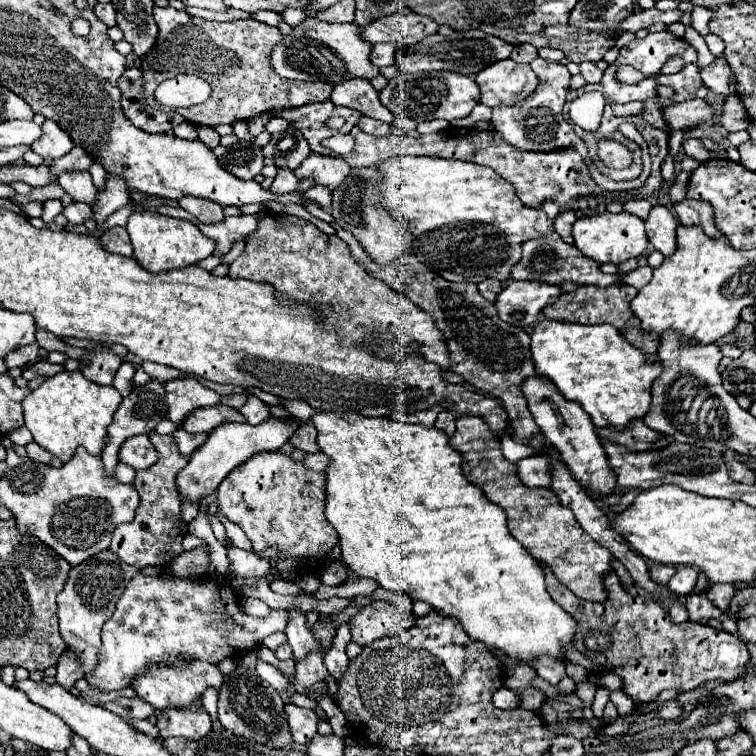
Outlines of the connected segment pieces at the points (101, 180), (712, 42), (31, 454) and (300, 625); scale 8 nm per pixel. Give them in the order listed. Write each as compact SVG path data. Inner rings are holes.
M94 163L89 168L89 172L92 176L94 185L100 191L104 189L105 178L107 178L107 172L105 169L99 164Z
M708 34L706 38L706 44L708 44L708 48L710 48L710 52L718 58L718 56L722 56L724 54L724 40L720 38L720 36L714 36L714 34Z
M30 442L30 444L26 446L26 450L28 450L28 458L32 458L32 460L36 460L36 462L44 462L44 464L50 464L50 466L54 466L54 468L60 468L60 466L62 466L60 458L56 458L56 456L50 454L50 452L46 452L46 450L40 448L36 442Z
M292 608L288 610L288 626L286 626L286 634L288 634L288 644L294 650L294 660L302 660L308 652L320 648L314 634L310 632L308 624L306 624L306 612Z

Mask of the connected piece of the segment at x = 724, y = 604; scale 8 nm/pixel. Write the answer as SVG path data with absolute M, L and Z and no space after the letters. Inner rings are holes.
M712 584L708 590L708 600L720 608L722 614L728 614L728 602L732 600L734 586L732 584Z

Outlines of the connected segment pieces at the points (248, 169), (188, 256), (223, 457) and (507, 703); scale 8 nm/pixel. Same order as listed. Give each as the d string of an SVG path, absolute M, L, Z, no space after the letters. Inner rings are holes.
M238 140L232 146L216 146L214 154L224 170L230 174L242 178L242 180L252 180L256 174L260 174L264 166L264 154L262 148L254 146L252 142Z
M134 212L126 224L126 230L130 234L132 250L134 250L134 260L148 272L160 274L176 268L184 268L188 264L196 264L204 258L208 258L216 244L214 240L206 238L192 222L186 220L176 220L170 216L162 214L152 214L152 212Z
M276 416L266 418L262 424L252 426L252 424L224 424L218 426L210 432L208 440L192 454L188 466L184 470L180 470L176 482L180 488L180 494L190 500L190 502L200 502L204 496L212 494L218 484L242 462L246 462L250 456L258 454L258 452L266 452L266 450L280 450L290 436L298 430L298 420L296 418L286 418L280 420Z
M500 688L500 690L496 690L494 692L494 698L492 698L492 704L496 706L496 708L502 708L502 710L514 710L514 708L518 708L520 706L520 700L518 700L518 696L516 696L516 692L514 690L510 690L510 688Z

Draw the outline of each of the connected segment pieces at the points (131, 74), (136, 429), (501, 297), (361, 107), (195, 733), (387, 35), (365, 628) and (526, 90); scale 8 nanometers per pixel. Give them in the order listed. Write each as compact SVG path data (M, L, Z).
M136 66L126 68L126 72L120 76L120 92L122 92L122 110L124 116L140 130L144 132L164 132L170 134L174 126L184 122L182 114L178 112L160 112L150 108L144 102L142 94L142 72Z
M152 378L150 382L146 382L144 386L136 386L118 406L118 410L114 412L114 420L108 426L108 446L102 452L102 462L104 462L104 470L108 476L114 476L114 466L118 462L118 450L120 450L120 442L124 442L130 436L136 434L148 434L156 428L156 424L160 420L166 418L168 406L164 400L166 392L164 392L164 382L158 378Z
M512 280L496 298L496 308L504 322L514 326L530 326L536 322L540 310L554 304L562 294L560 286L546 282Z
M352 78L352 80L346 80L342 84L336 84L332 88L330 100L336 106L354 108L354 110L358 110L370 118L376 118L380 122L386 122L386 124L394 122L394 114L380 104L378 92L372 88L372 84L368 80Z
M196 702L192 710L162 710L156 726L162 738L182 736L188 740L200 740L210 732L212 720L202 702Z
M404 6L396 14L384 16L368 26L360 28L360 38L370 44L378 42L394 42L394 44L416 44L422 38L436 34L438 24L432 22L428 16L416 14Z
M372 602L350 620L352 642L366 646L378 638L398 634L402 630L408 630L414 624L414 618L416 616L412 612L400 612L388 602Z
M510 58L484 68L476 76L476 82L482 90L482 104L486 106L512 106L530 96L538 86L538 78L532 68Z

